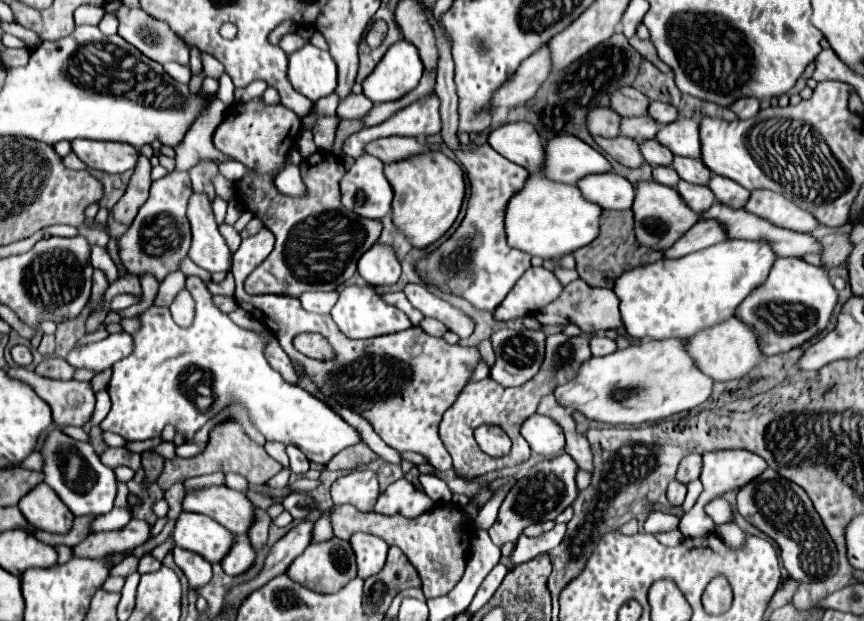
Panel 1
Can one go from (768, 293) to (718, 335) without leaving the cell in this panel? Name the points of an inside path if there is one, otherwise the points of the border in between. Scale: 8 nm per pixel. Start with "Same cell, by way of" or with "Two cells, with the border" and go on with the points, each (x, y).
Two cells, with the border (734, 317), (742, 320), (756, 332), (764, 357)

